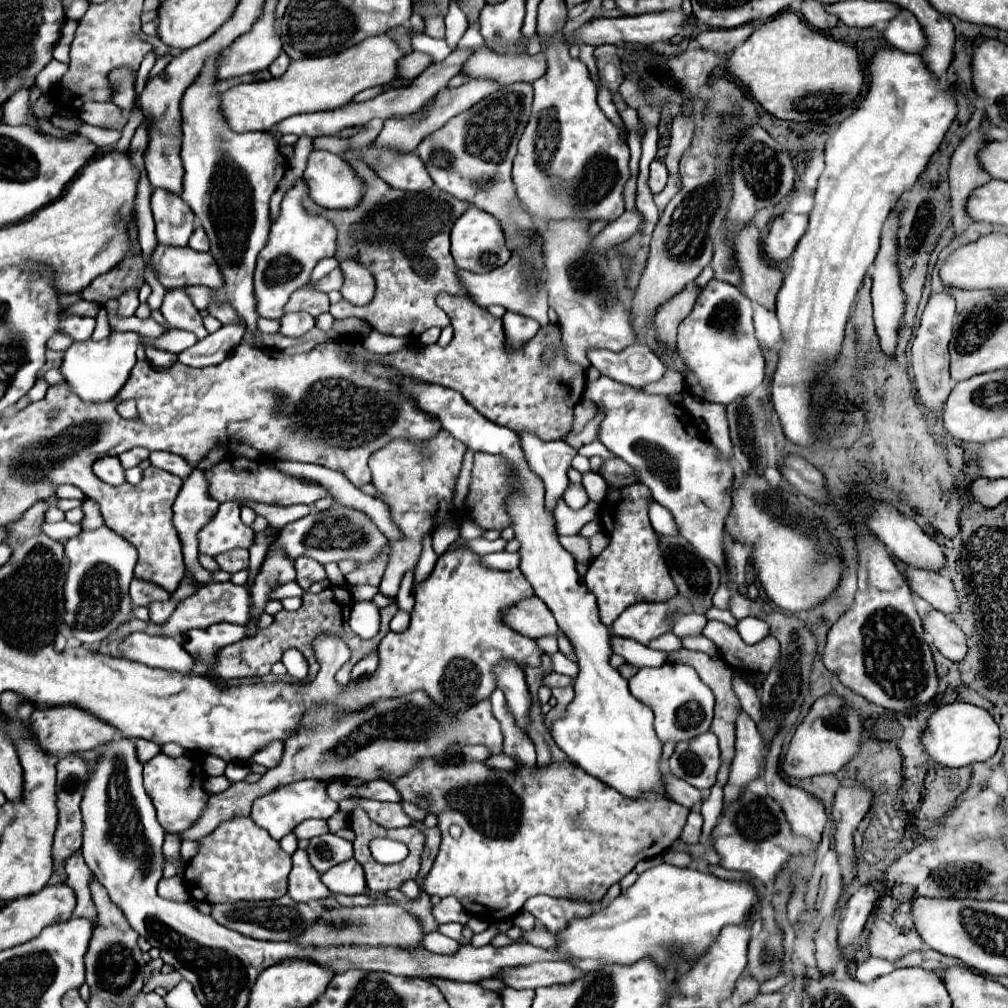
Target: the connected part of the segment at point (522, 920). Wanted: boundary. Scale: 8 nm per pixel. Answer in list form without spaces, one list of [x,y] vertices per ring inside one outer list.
[[[522,910],[514,918],[513,924],[522,928],[525,931],[531,930],[535,925],[535,917],[528,911]]]

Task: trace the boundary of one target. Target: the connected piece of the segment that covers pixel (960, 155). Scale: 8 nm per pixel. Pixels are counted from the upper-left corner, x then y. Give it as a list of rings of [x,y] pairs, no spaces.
[[[979,131],[969,133],[969,137],[955,149],[949,163],[949,185],[951,185],[951,207],[953,207],[953,227],[961,233],[963,223],[971,221],[965,213],[965,201],[969,193],[991,181],[989,173],[981,169],[977,161],[977,151],[985,143]]]

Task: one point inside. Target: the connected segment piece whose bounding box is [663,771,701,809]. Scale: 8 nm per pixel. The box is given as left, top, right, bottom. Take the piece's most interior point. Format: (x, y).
(680, 791)

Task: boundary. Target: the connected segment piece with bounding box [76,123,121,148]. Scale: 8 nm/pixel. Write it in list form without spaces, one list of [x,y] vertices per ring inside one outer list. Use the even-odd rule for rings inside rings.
[[[84,123],[77,129],[76,133],[83,135],[95,143],[98,147],[109,147],[115,145],[121,137],[116,129],[105,129]]]

